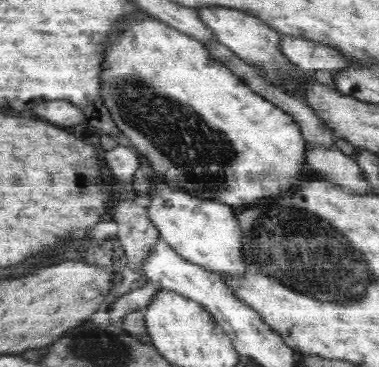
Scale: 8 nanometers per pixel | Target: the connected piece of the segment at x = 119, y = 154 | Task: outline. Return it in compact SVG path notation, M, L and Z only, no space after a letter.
M116 146L114 150L104 152L104 162L108 162L108 172L112 174L112 178L116 178L120 186L128 186L140 166L138 152L126 146Z

